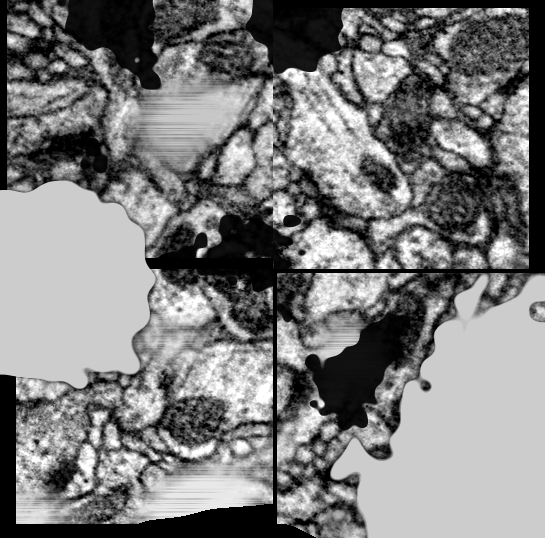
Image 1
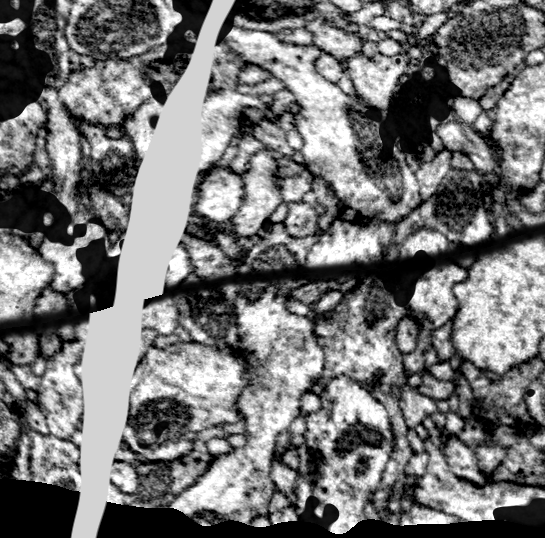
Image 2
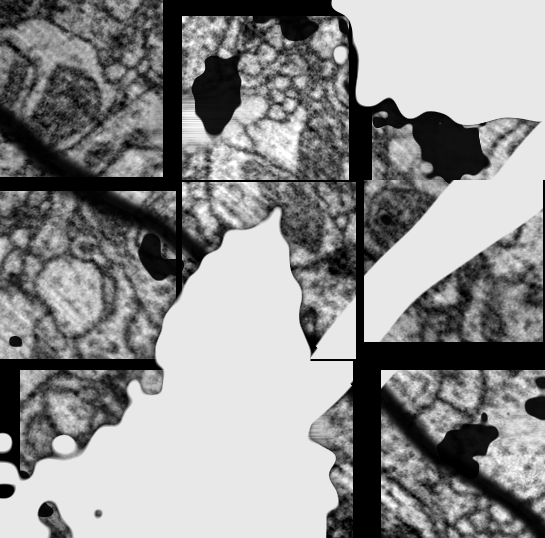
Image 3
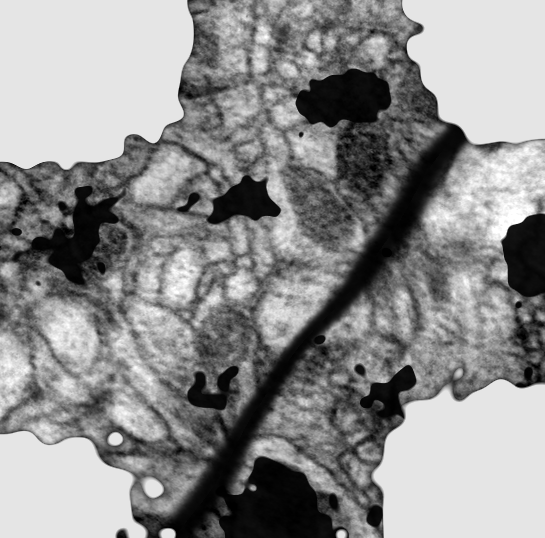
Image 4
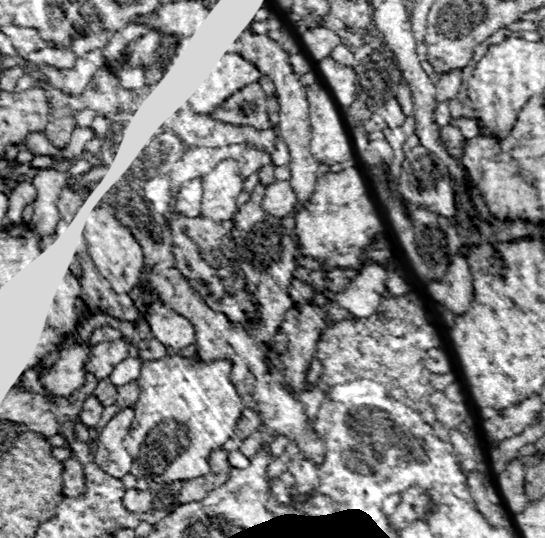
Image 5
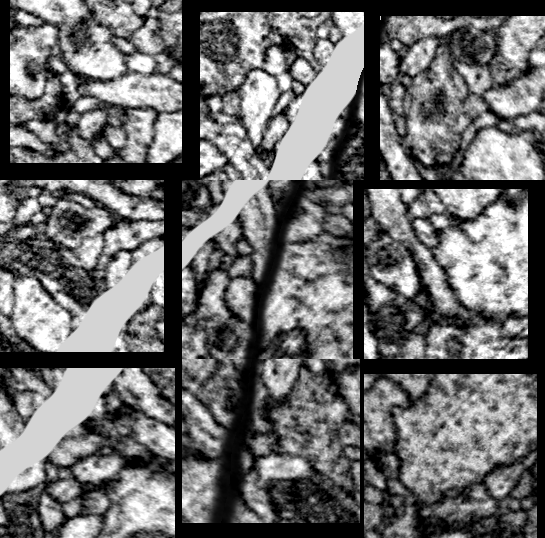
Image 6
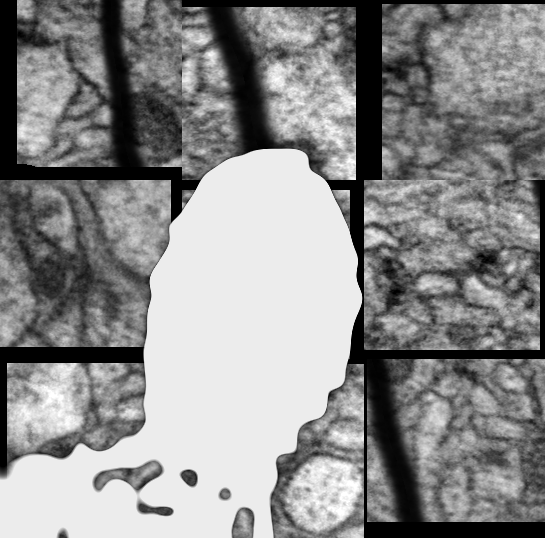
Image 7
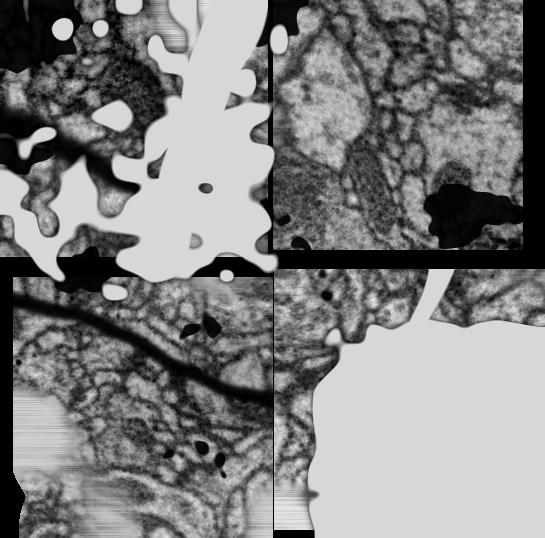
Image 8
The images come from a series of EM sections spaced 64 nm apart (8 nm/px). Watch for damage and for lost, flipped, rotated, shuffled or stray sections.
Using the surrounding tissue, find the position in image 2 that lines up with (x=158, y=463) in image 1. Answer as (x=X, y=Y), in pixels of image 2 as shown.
(x=125, y=459)

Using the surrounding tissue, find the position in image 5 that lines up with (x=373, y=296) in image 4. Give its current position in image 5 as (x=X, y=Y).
(x=426, y=259)

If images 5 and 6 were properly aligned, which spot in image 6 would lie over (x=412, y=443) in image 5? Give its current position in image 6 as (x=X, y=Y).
(x=340, y=515)

